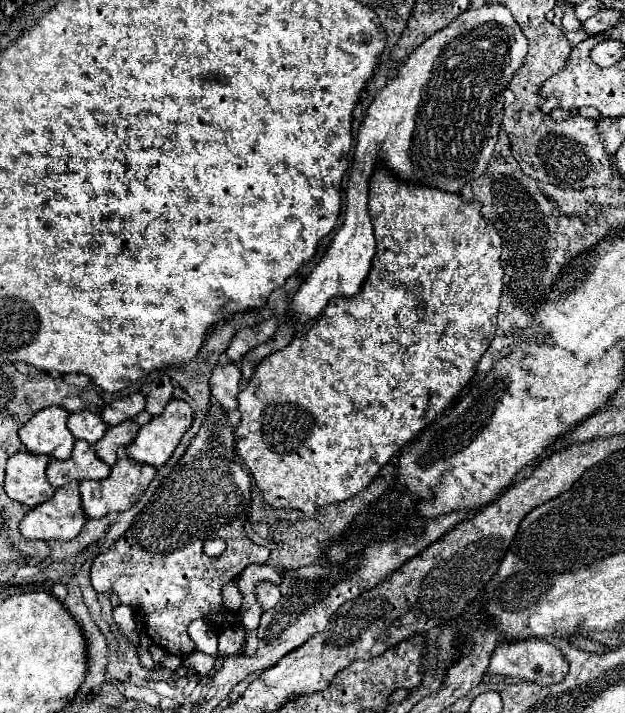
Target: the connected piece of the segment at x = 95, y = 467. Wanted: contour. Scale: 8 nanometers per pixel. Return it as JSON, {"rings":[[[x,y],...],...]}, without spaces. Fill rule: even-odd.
{"rings":[[[76,440],[70,460],[50,460],[46,478],[54,488],[62,488],[72,480],[102,480],[110,474],[106,466],[92,450],[88,442]]]}

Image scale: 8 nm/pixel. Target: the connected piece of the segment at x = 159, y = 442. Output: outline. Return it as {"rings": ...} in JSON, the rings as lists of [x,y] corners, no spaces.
{"rings":[[[170,400],[160,416],[152,418],[148,424],[144,424],[138,430],[138,436],[134,438],[134,442],[126,446],[126,454],[128,454],[130,460],[134,460],[138,464],[162,466],[164,462],[170,460],[170,456],[174,454],[174,450],[176,450],[182,434],[190,426],[192,426],[192,408],[188,406],[188,402],[184,402],[184,400]]]}

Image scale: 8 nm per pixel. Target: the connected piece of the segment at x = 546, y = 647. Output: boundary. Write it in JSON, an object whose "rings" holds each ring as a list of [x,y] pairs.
{"rings":[[[522,640],[522,642],[516,642],[516,644],[514,642],[512,644],[500,642],[492,660],[490,660],[488,674],[518,676],[518,678],[524,678],[524,680],[530,680],[530,682],[536,682],[536,684],[542,684],[542,686],[550,686],[550,684],[558,684],[566,678],[568,662],[562,656],[562,652],[546,640]]]}

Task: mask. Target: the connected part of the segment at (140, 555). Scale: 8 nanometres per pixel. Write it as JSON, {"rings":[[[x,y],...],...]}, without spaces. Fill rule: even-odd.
{"rings":[[[212,404],[200,432],[190,442],[182,460],[174,466],[174,470],[162,480],[158,490],[154,492],[148,506],[136,516],[130,530],[114,544],[106,554],[98,554],[92,562],[92,586],[96,592],[114,592],[118,594],[120,604],[132,606],[134,614],[144,622],[146,634],[158,646],[162,646],[168,654],[178,658],[186,658],[196,650],[196,644],[188,636],[186,628],[194,618],[202,618],[216,628],[228,628],[236,624],[234,612],[226,610],[222,601],[222,586],[238,578],[242,570],[251,564],[264,564],[268,560],[270,550],[264,546],[256,546],[244,534],[244,522],[248,518],[250,506],[250,474],[234,462],[234,430],[228,422],[226,412]],[[206,538],[224,538],[226,552],[218,558],[208,558],[202,552],[202,540]]]}

